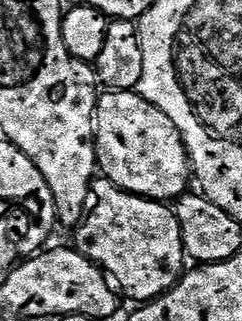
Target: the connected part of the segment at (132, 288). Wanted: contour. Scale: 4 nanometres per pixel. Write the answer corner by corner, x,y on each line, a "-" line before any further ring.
104,176
94,177
93,183
89,185
85,212
72,234
72,245
76,250
101,267
115,283
116,289
124,297
126,294
127,297
134,298
134,303
137,304
152,302
160,294
168,292
187,270
185,245
174,207
164,202
154,202
152,198
140,198
138,194
120,190
112,180

